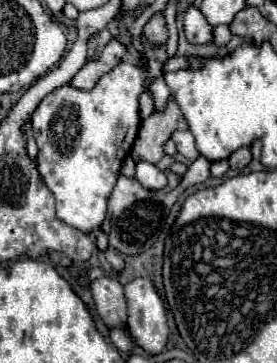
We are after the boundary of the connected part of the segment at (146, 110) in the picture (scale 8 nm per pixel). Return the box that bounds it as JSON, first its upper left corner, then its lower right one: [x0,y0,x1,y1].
[139,77,154,119]

